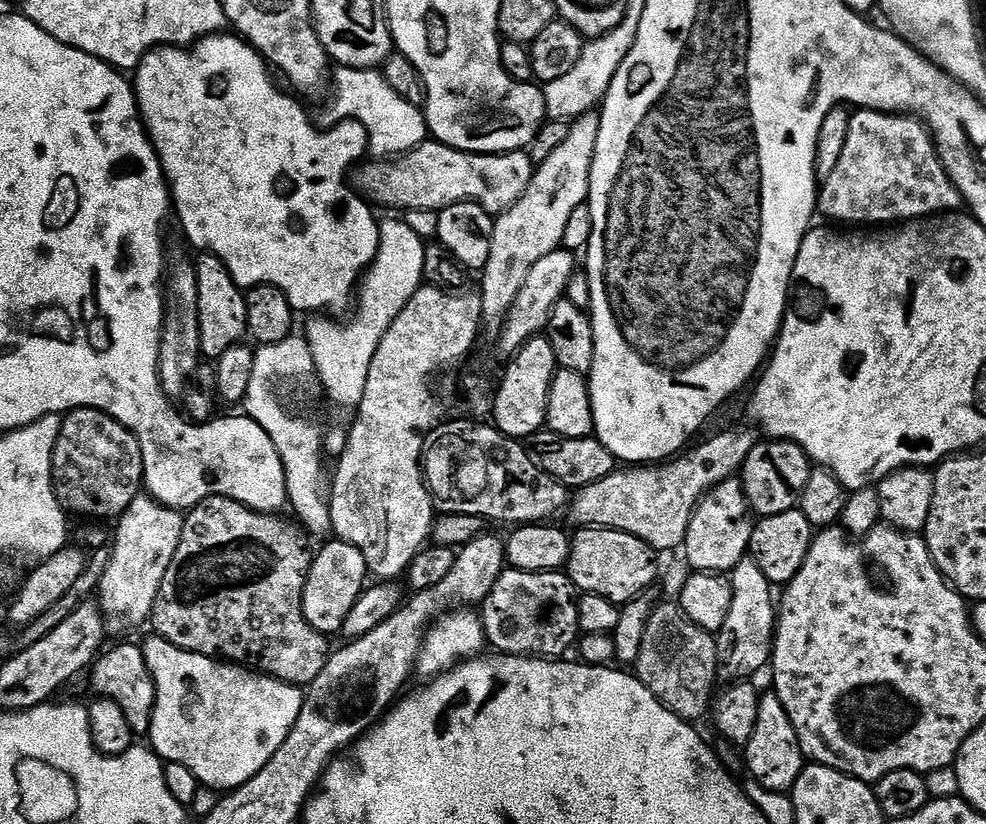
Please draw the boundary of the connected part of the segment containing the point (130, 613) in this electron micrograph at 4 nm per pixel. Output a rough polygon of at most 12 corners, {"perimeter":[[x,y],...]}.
{"perimeter":[[136,496],[115,525],[98,607],[109,633],[151,617],[183,511]]}

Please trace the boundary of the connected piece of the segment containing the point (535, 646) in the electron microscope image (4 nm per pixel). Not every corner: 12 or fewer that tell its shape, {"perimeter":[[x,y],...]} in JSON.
{"perimeter":[[508,568],[482,605],[497,653],[560,658],[581,635],[563,571]]}

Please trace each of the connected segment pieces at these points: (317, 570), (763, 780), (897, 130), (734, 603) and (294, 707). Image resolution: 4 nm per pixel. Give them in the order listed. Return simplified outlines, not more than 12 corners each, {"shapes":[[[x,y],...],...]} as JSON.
{"shapes":[[[329,539],[304,587],[306,622],[341,631],[370,573],[360,548]],[[775,691],[758,702],[747,775],[791,793],[806,757]],[[853,111],[818,188],[840,226],[955,212],[923,120]],[[751,557],[728,577],[730,611],[715,635],[717,679],[769,665],[773,587]],[[155,634],[150,747],[205,788],[250,782],[305,689]]]}

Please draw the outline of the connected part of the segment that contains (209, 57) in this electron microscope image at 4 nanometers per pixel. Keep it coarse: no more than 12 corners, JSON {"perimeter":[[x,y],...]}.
{"perimeter":[[239,35],[134,91],[188,240],[297,313],[344,304],[380,224]]}

